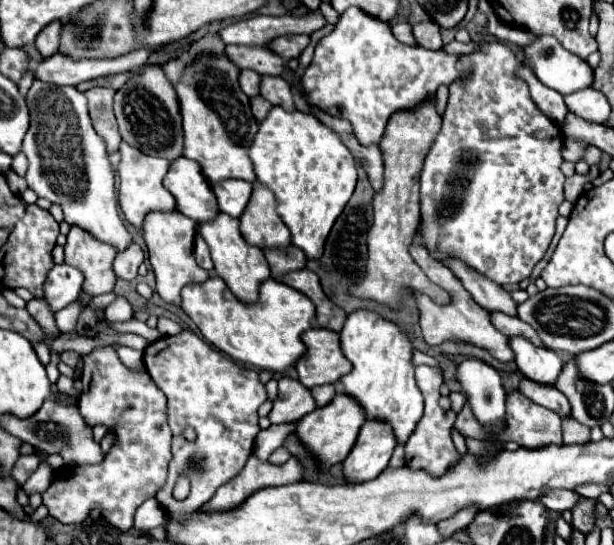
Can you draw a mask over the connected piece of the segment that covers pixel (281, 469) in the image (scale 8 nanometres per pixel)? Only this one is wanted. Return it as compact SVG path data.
M251 455L243 467L243 471L239 471L239 475L235 475L235 479L231 479L229 483L225 483L223 487L219 487L219 491L213 495L213 499L209 503L203 505L205 511L227 511L233 509L237 505L241 505L251 493L255 493L257 489L263 487L277 487L277 485L287 485L287 483L295 483L301 479L301 465L295 457L291 457L285 465L271 465L269 461L261 461L255 455Z

